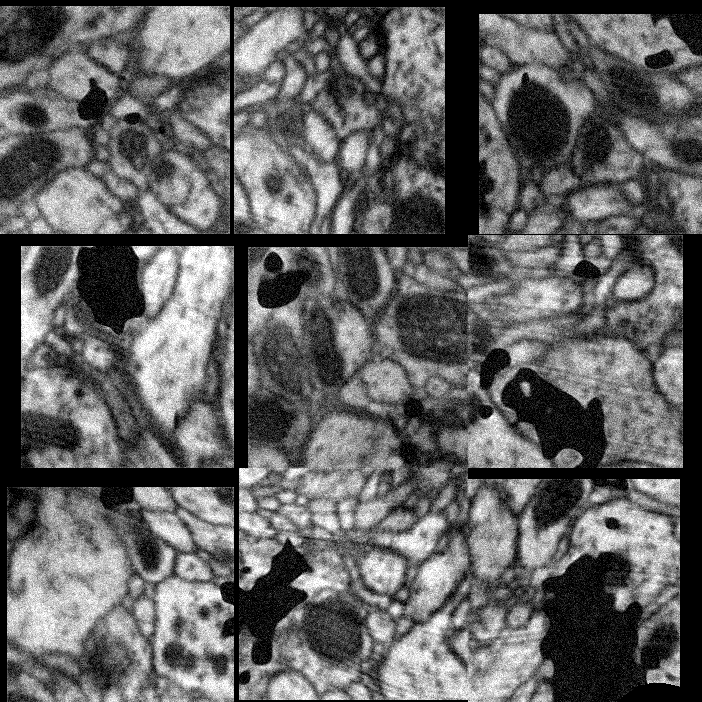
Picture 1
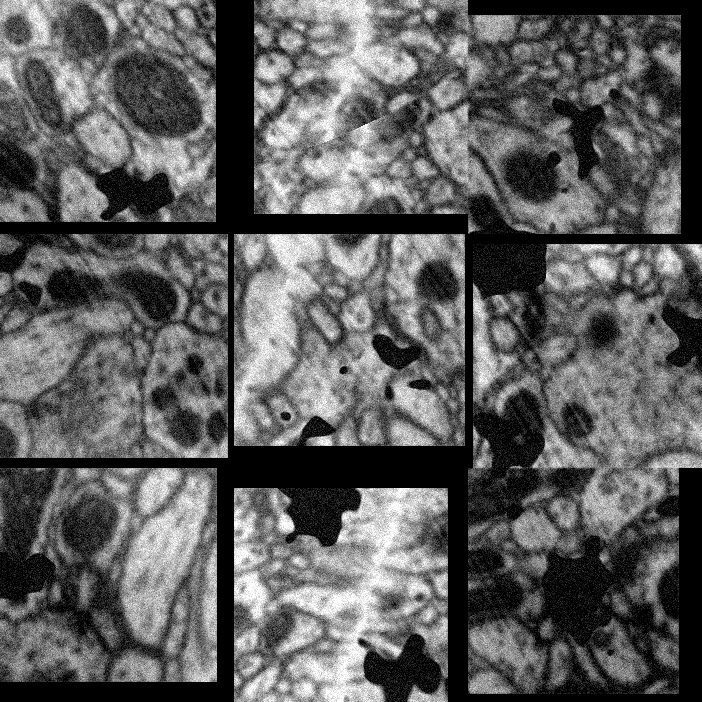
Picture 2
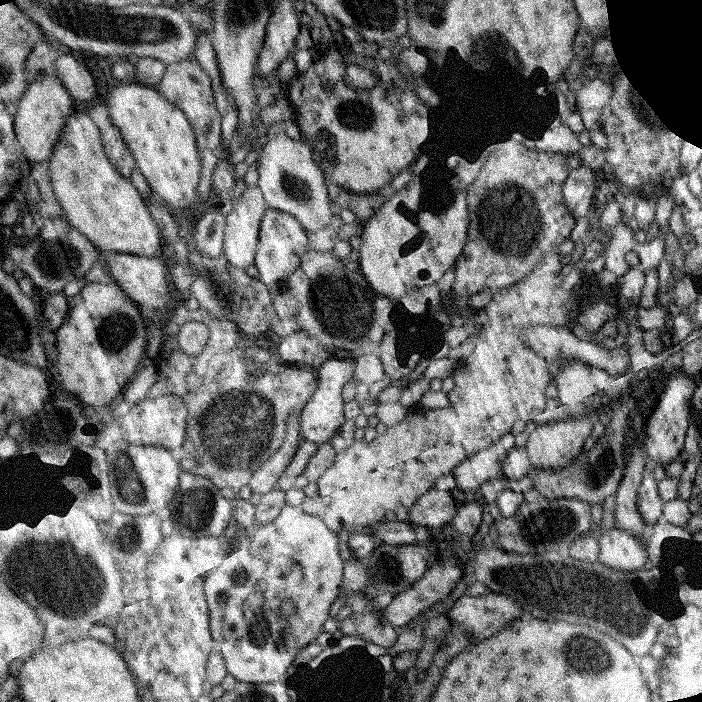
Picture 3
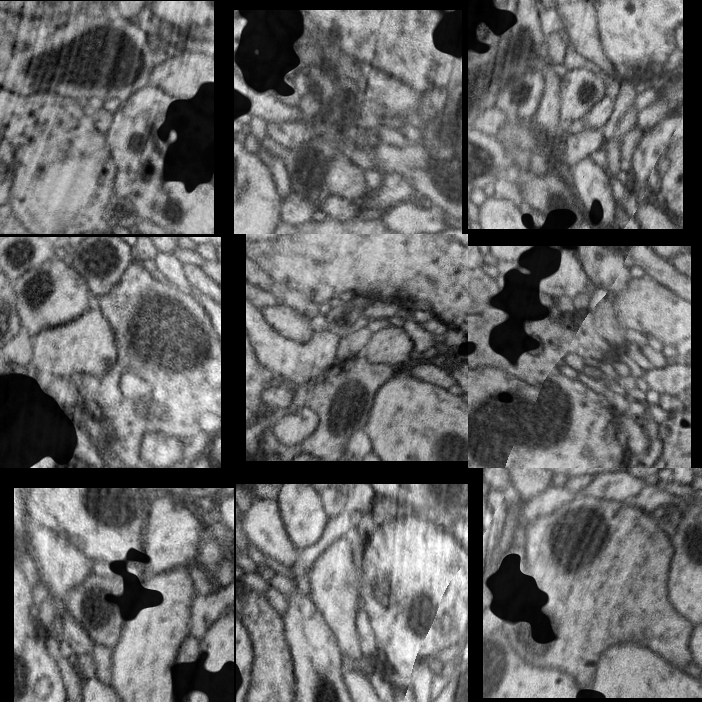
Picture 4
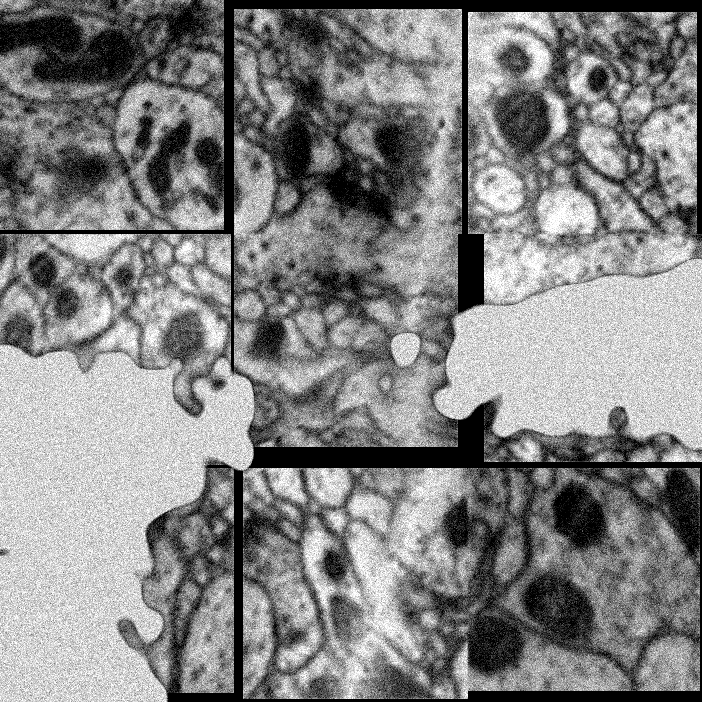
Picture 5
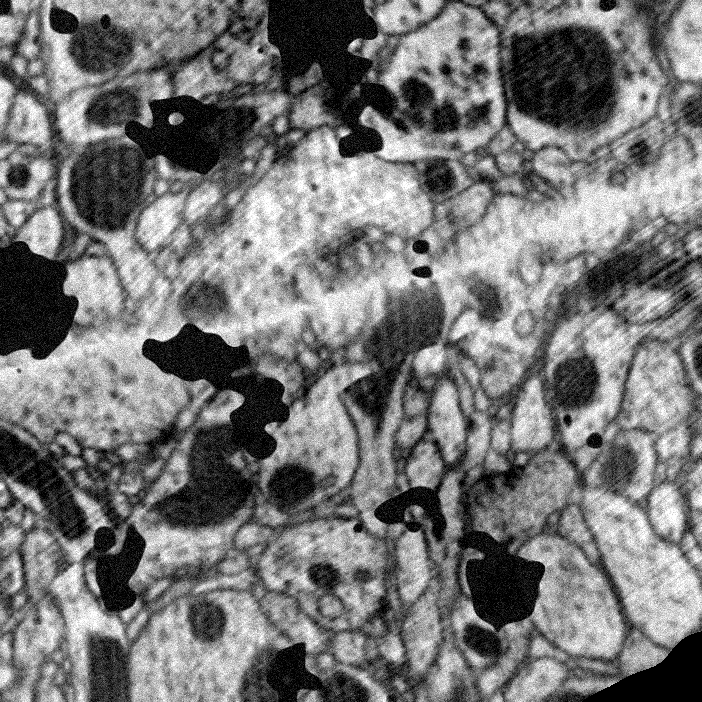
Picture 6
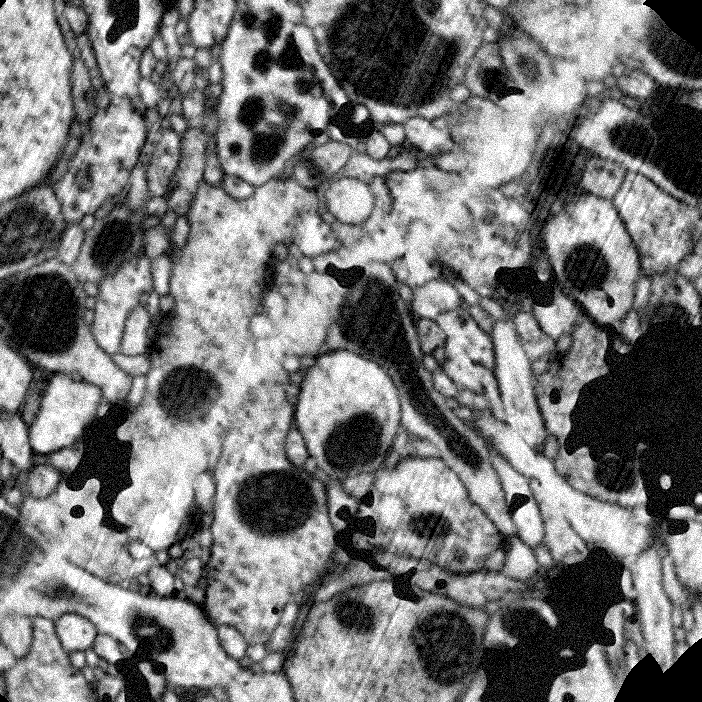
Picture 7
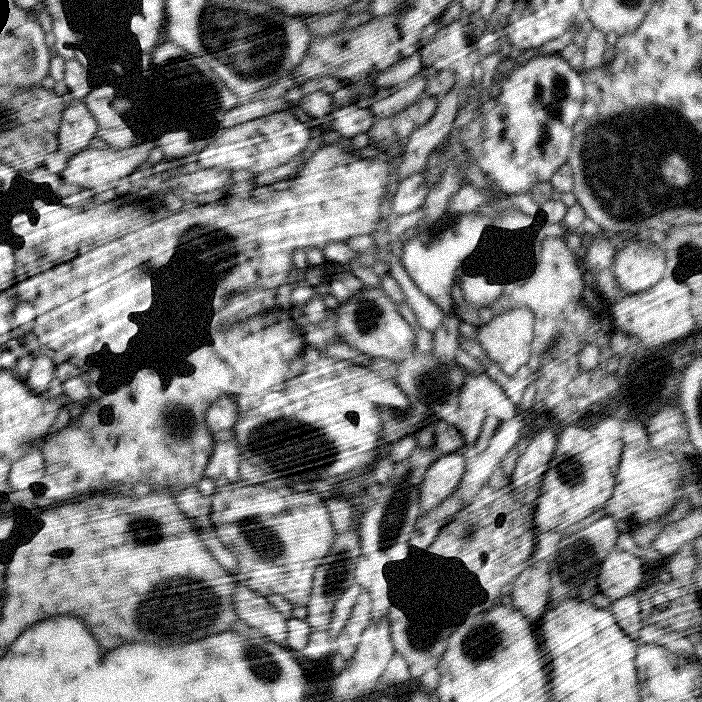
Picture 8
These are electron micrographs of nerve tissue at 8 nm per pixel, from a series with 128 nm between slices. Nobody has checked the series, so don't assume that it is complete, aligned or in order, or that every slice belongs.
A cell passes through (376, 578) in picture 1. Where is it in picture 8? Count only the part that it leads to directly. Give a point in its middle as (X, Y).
(377, 328)

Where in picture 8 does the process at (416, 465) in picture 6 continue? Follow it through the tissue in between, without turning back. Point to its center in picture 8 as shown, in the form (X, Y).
(441, 481)

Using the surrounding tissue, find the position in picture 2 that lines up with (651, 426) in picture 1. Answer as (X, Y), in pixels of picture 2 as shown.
(700, 419)

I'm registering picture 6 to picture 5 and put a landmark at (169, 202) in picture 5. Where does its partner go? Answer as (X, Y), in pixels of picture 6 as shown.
(476, 130)

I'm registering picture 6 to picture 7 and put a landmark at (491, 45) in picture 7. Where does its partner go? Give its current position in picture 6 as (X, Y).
(662, 128)

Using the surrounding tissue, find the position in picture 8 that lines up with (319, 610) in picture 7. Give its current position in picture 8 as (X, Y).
(118, 511)

